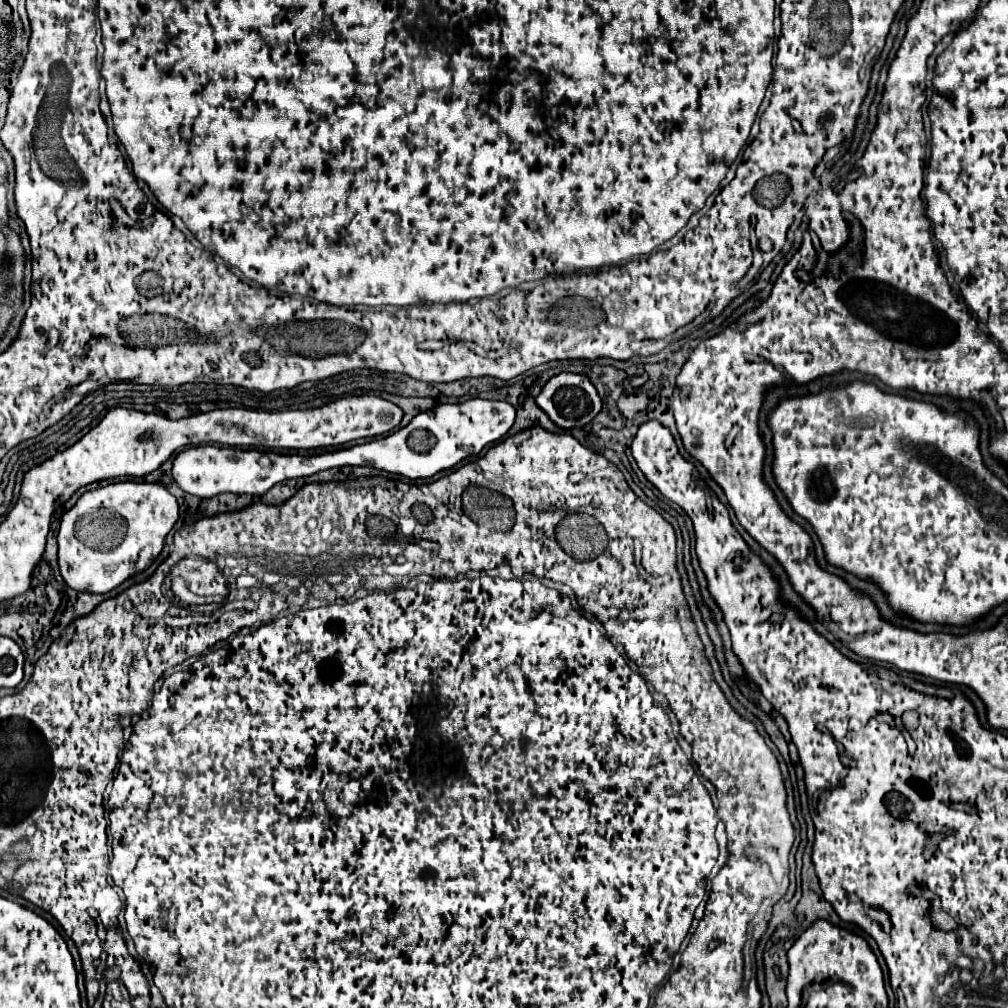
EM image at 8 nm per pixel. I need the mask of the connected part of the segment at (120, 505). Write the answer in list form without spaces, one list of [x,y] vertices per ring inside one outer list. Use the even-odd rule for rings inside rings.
[[[126,480],[83,493],[61,517],[57,533],[59,569],[65,583],[75,591],[113,591],[159,557],[165,537],[177,519],[177,499],[161,484]],[[145,549],[151,549],[151,557],[147,557],[149,561],[139,561]]]

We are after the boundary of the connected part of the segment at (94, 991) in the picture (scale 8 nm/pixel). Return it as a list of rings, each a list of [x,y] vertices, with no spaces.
[[[97,975],[91,977],[91,981],[87,981],[85,977],[86,995],[89,1007],[91,1007],[98,997],[99,981],[97,981]]]

